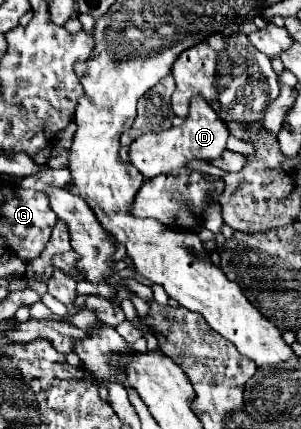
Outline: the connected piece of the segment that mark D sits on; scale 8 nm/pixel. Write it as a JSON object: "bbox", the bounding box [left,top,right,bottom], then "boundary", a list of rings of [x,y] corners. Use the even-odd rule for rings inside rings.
{"bbox":[129,95,229,177],"boundary":[[[195,95],[191,99],[189,115],[187,115],[183,125],[171,127],[171,129],[161,131],[161,133],[139,135],[131,143],[129,155],[131,155],[131,163],[145,177],[155,177],[155,175],[161,175],[161,173],[171,173],[175,169],[181,169],[181,167],[187,165],[187,161],[193,161],[193,159],[203,159],[203,161],[219,159],[221,153],[225,151],[227,137],[229,137],[227,125],[219,119],[219,115],[213,111],[213,107],[201,95]]]}

